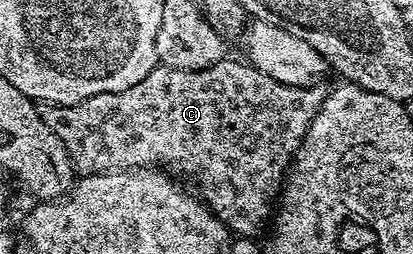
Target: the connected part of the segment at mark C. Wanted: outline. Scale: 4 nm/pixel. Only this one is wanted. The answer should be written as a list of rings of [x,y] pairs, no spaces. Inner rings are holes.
[[[226,59],[206,69],[179,69],[161,63],[127,91],[100,93],[68,106],[64,110],[64,132],[70,154],[80,164],[82,161],[90,165],[88,168],[93,171],[190,165],[207,184],[217,187],[217,199],[222,204],[220,212],[229,215],[227,221],[232,232],[252,238],[253,232],[268,219],[268,201],[278,196],[279,186],[317,116],[319,97],[317,101],[312,88],[284,85],[241,61]]]

